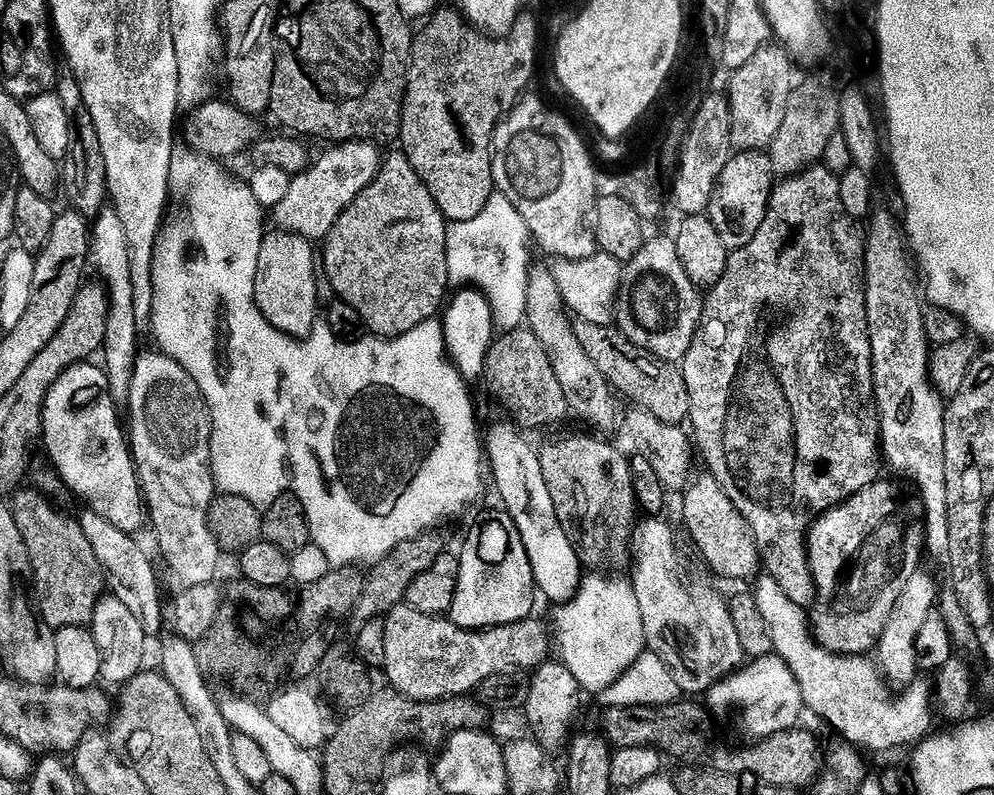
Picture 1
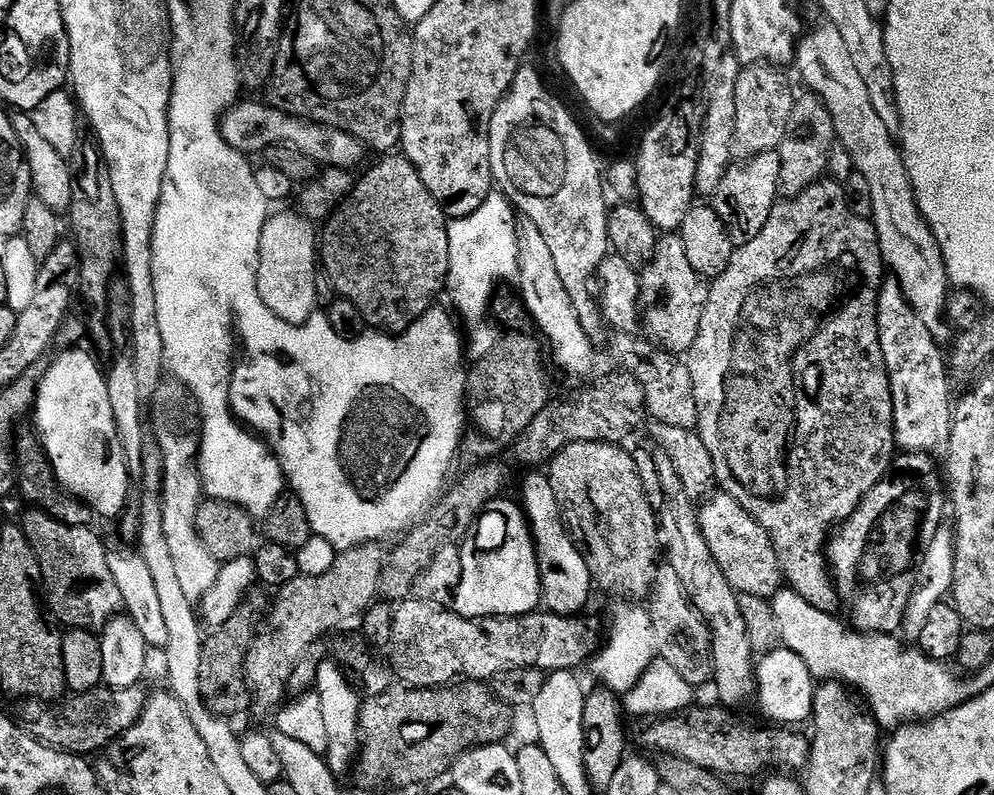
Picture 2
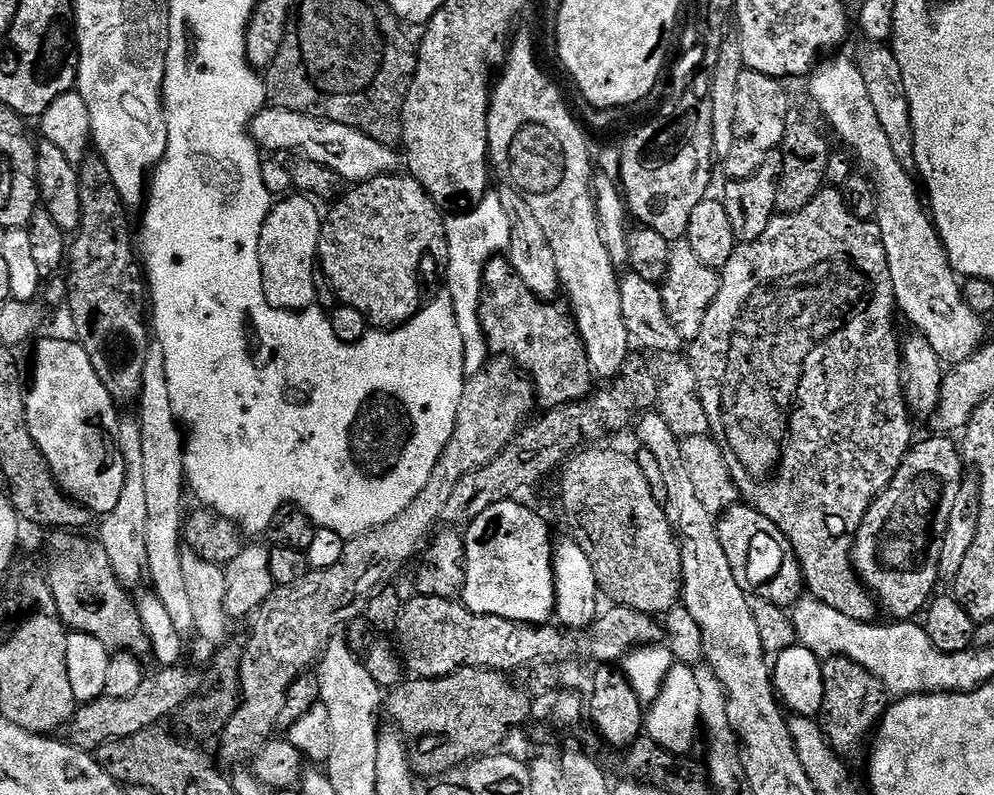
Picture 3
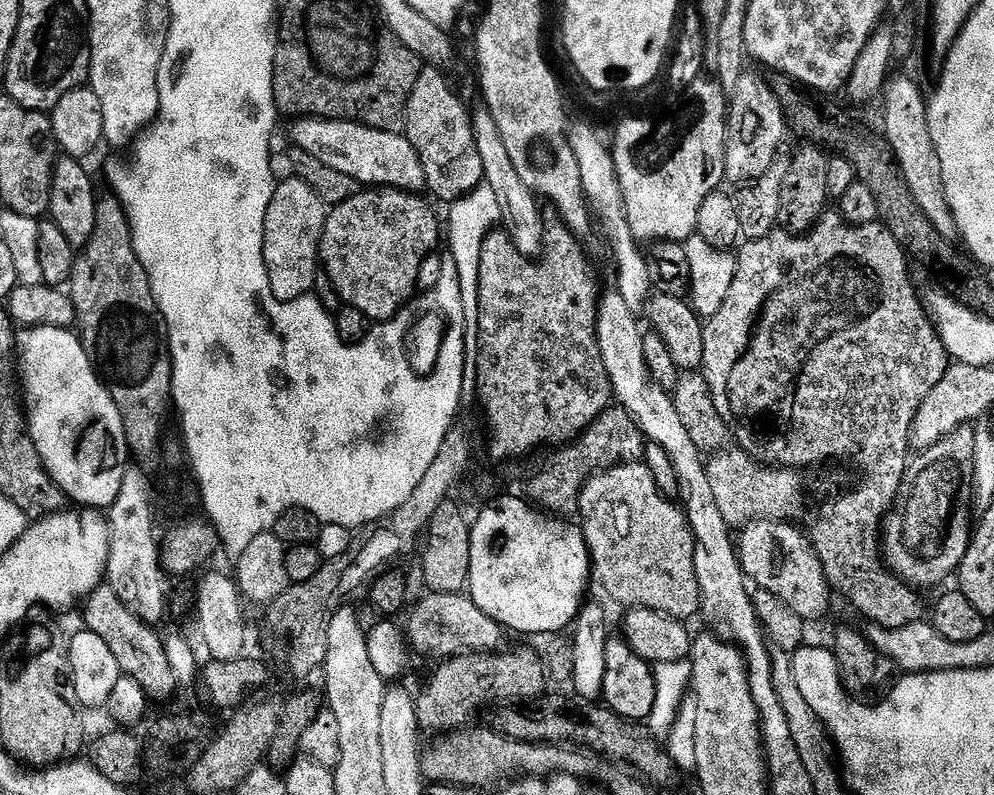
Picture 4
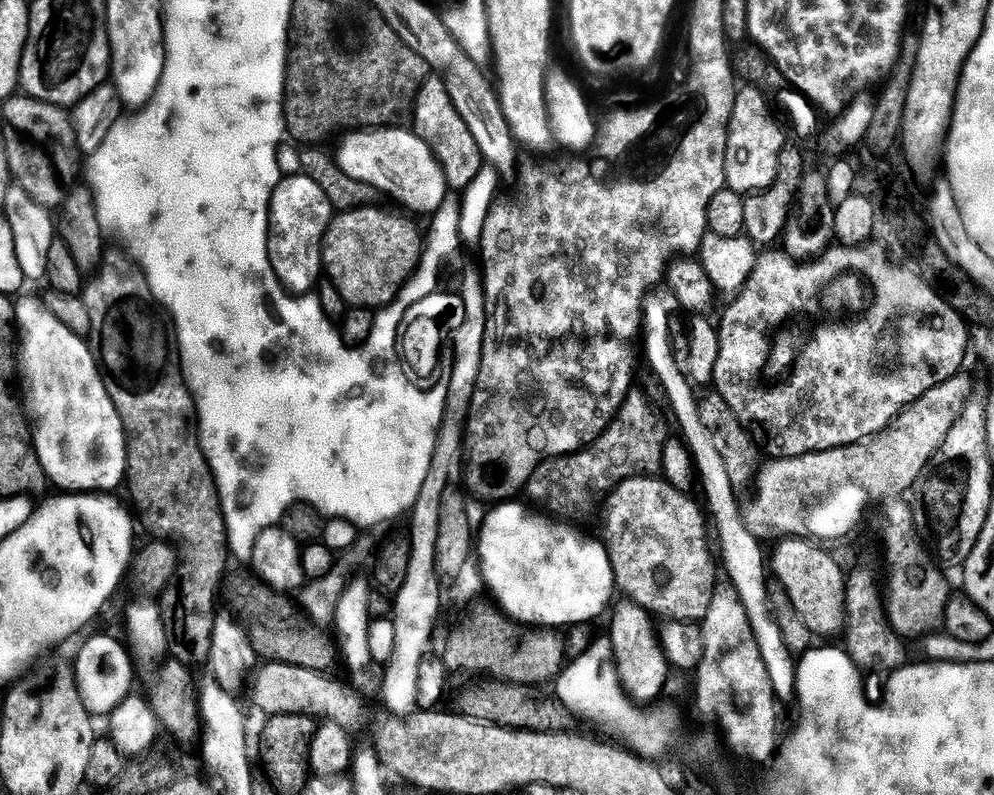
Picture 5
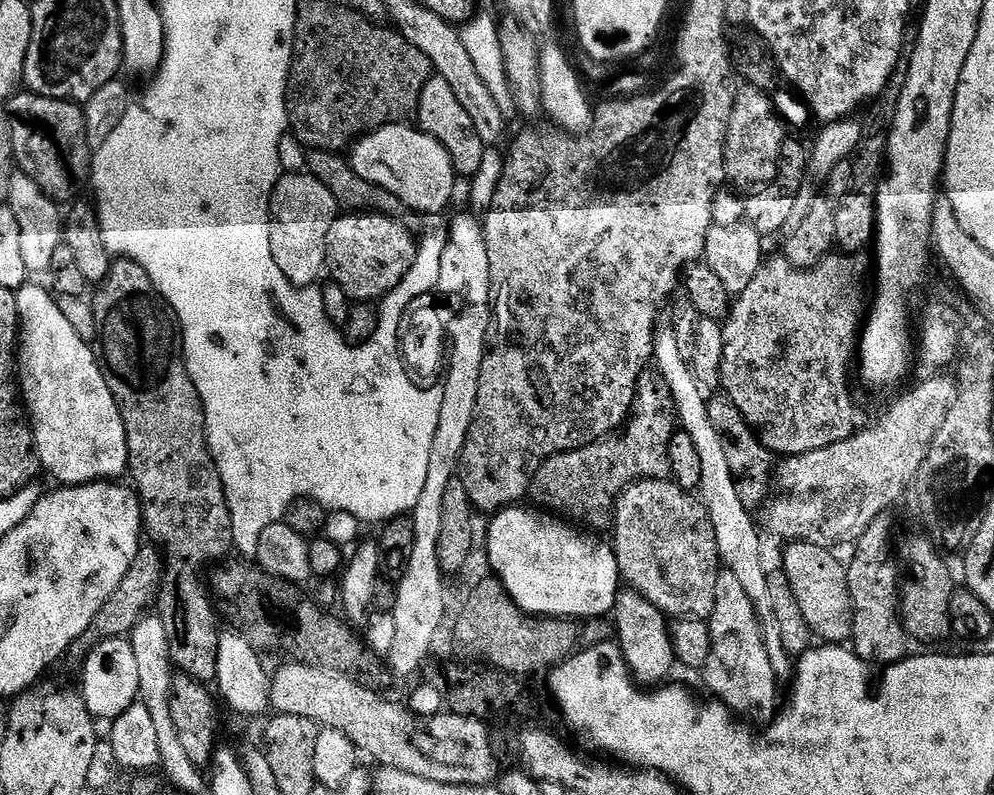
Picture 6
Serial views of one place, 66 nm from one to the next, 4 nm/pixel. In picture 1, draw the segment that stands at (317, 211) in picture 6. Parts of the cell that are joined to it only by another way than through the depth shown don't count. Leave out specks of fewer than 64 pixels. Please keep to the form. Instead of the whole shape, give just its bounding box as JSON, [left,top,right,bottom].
[254,230,321,338]

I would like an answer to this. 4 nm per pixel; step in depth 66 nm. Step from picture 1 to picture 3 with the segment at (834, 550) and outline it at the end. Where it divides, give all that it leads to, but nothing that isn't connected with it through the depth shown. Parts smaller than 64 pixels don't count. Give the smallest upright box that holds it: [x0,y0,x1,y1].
[852,434,966,622]

